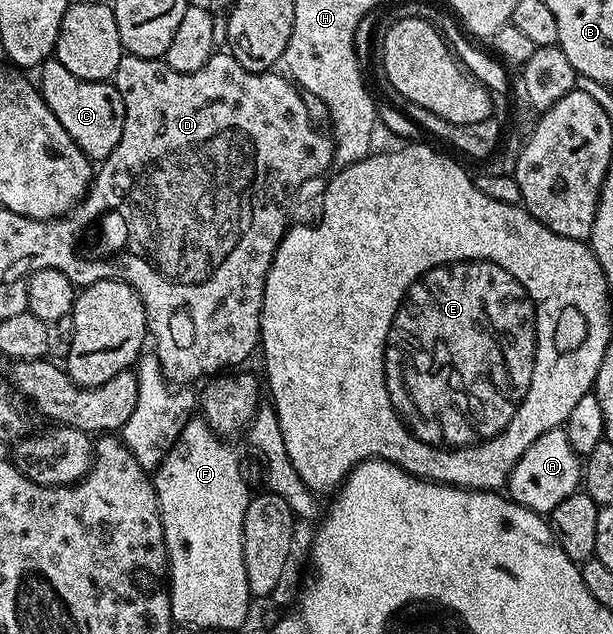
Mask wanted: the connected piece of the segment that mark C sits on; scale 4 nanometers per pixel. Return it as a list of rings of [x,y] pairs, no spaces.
[[[54,56],[47,58],[42,63],[40,73],[42,73],[42,82],[40,81],[42,98],[56,116],[56,120],[60,120],[64,132],[68,132],[68,136],[72,136],[74,143],[85,152],[87,158],[101,160],[108,157],[112,148],[116,148],[116,144],[120,144],[120,136],[124,128],[124,100],[120,100],[120,92],[116,87],[109,81],[89,82],[72,76],[72,72],[68,72],[68,68],[64,68],[64,64],[60,64],[57,57]]]

